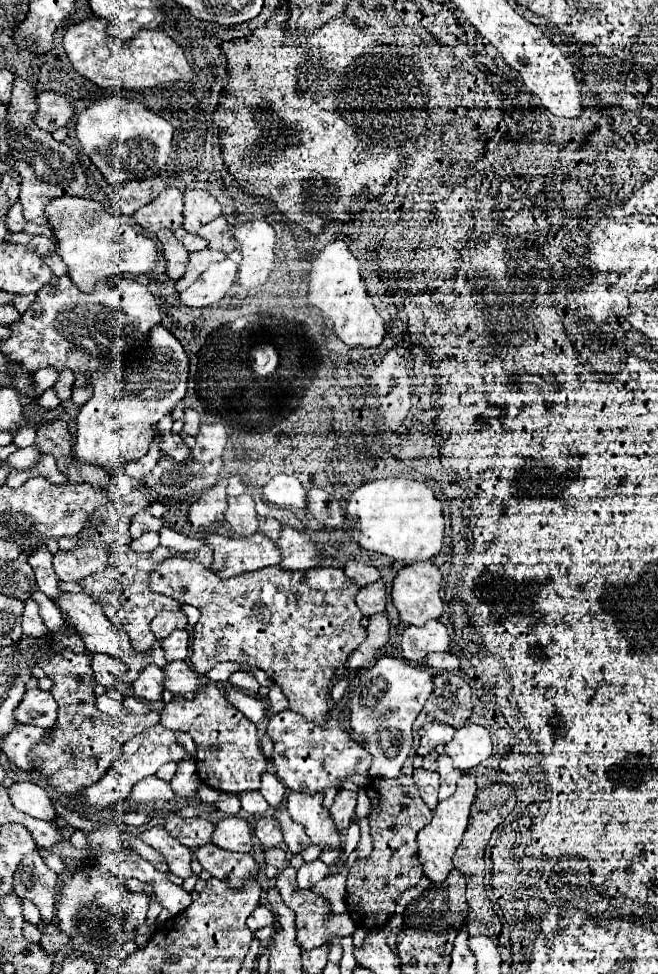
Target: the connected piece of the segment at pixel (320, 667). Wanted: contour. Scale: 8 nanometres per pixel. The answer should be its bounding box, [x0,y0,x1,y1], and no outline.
[147,557,367,725]

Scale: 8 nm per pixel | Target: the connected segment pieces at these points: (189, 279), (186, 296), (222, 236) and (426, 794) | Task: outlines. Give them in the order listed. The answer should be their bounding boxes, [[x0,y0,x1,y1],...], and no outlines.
[[175,251,203,293],[181,259,237,307],[197,217,235,253],[413,769,439,809]]

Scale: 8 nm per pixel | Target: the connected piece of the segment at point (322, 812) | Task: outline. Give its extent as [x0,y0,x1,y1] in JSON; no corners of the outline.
[287,791,341,847]

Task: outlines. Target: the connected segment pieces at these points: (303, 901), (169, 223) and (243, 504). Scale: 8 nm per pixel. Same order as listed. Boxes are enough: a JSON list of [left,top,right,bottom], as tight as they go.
[[277,867,357,951],[131,187,183,233],[227,493,257,537]]

